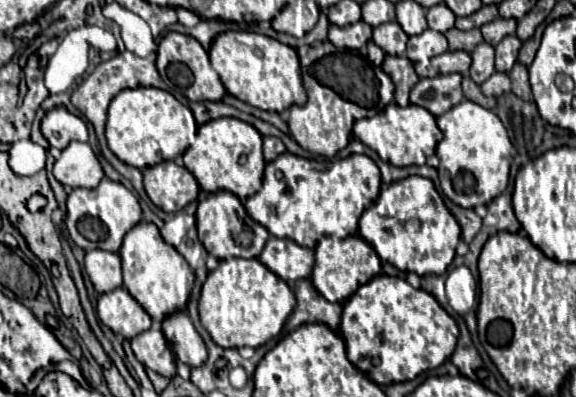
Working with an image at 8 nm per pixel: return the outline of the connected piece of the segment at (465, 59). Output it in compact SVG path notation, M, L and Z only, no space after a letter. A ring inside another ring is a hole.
M446 51L444 55L438 55L432 59L432 65L442 73L468 73L470 69L470 55L466 51Z

